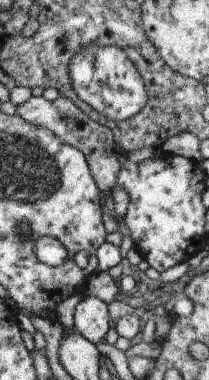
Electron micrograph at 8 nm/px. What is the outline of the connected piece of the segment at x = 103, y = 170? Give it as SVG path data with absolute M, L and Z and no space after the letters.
M31 96L23 104L16 105L16 115L20 115L30 124L50 130L56 138L79 150L86 159L88 170L96 183L99 194L108 197L116 184L120 166L126 161L126 151L116 144L113 132L106 126L90 120L72 101L62 96L48 101L41 96Z

